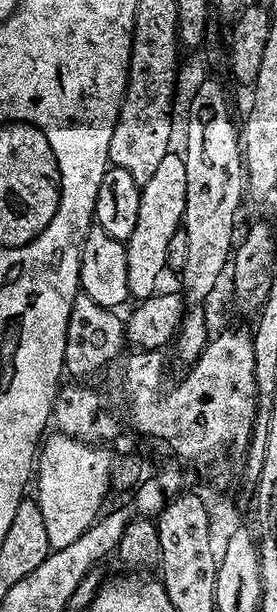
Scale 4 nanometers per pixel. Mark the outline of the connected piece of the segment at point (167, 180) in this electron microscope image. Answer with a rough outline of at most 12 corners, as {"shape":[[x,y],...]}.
{"shape":[[183,154],[140,189],[126,241],[128,293],[157,294],[186,209]]}

